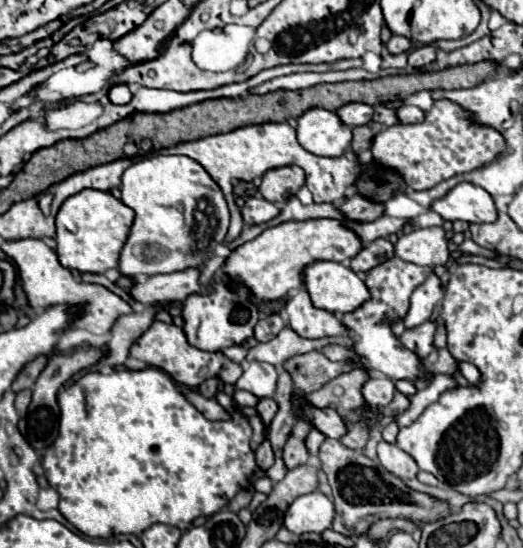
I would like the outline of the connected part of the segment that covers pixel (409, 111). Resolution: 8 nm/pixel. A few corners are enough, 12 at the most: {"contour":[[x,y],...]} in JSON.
{"contour":[[401,105],[395,113],[401,123],[421,123],[425,111]]}

